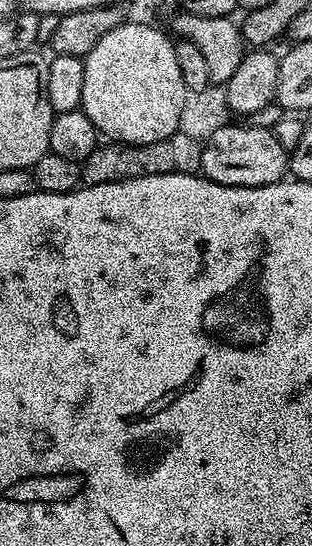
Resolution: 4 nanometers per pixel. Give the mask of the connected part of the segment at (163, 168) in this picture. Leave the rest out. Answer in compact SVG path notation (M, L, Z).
M179 130L164 141L156 141L143 147L99 145L82 164L82 183L119 183L122 179L135 179L138 175L197 175L201 170L202 143Z

